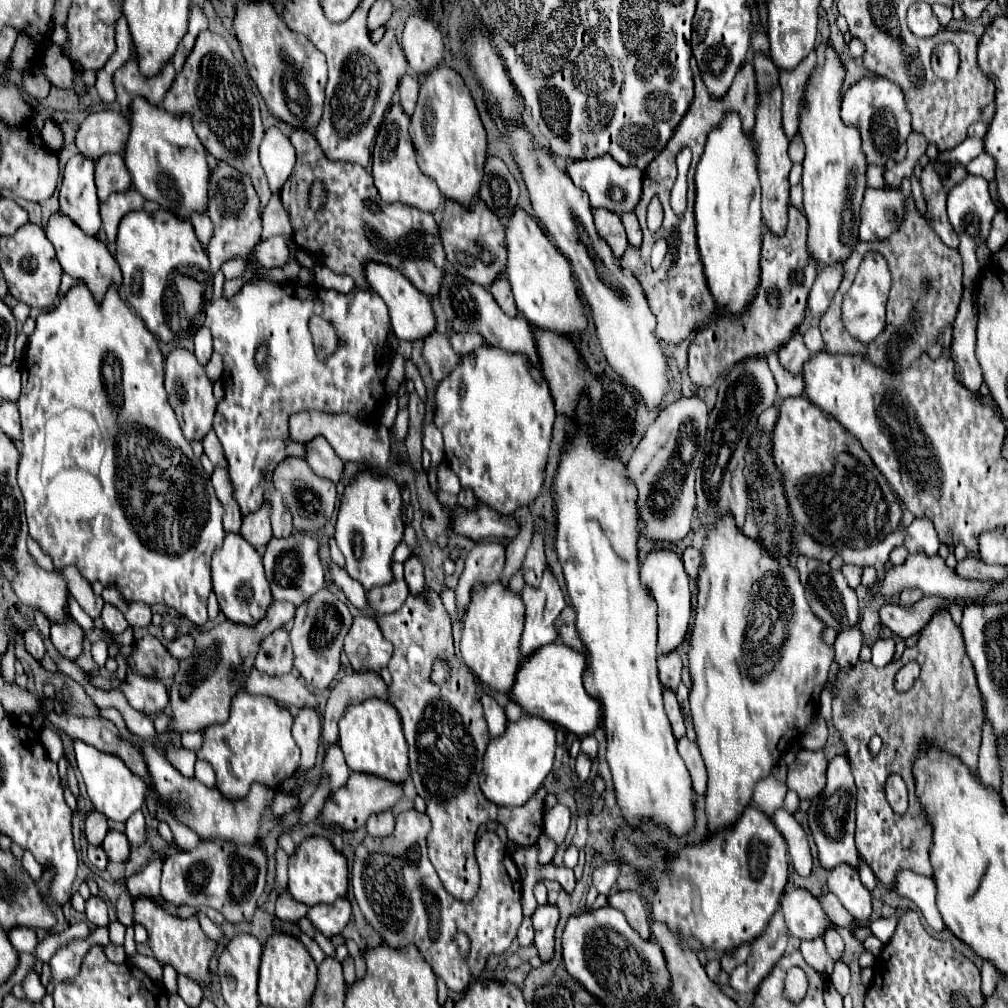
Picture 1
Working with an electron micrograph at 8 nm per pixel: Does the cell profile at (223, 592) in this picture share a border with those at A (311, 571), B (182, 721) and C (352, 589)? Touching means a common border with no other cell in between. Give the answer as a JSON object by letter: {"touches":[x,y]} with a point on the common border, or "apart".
{"A":{"touches":[267,579]},"B":{"touches":[252,625]},"C":"apart"}

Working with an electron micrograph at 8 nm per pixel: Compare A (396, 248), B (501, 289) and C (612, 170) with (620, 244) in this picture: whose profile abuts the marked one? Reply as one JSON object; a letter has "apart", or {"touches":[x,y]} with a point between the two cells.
{"A":"apart","B":"apart","C":{"touches":[607,210]}}

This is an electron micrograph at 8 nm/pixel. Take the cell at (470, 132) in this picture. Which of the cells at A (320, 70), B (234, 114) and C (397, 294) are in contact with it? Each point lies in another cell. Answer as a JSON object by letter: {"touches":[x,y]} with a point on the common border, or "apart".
{"A":"apart","B":"apart","C":"apart"}

